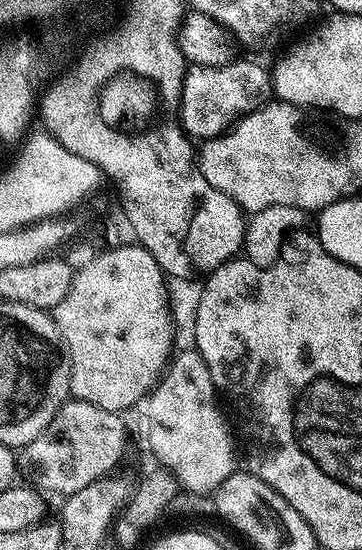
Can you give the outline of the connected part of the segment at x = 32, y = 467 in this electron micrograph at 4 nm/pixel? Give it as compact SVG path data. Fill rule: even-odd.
M76 399L66 401L47 431L20 450L24 472L26 469L33 476L32 484L46 494L68 495L83 491L87 483L95 483L100 477L108 477L116 470L113 468L120 463L125 453L125 440L129 437L125 419L122 414L95 407L95 403L83 403Z

